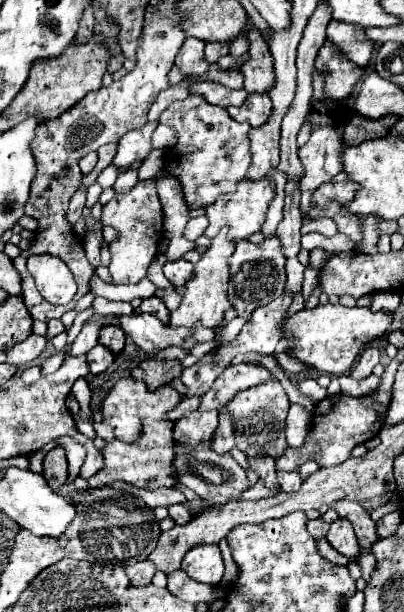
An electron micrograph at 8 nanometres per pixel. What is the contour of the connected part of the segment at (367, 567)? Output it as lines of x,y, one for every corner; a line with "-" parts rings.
368,553
368,555
360,555
360,557
358,557
358,565
360,565
360,569
362,569
362,579
368,581
372,569
376,567
376,559
374,559
372,553

